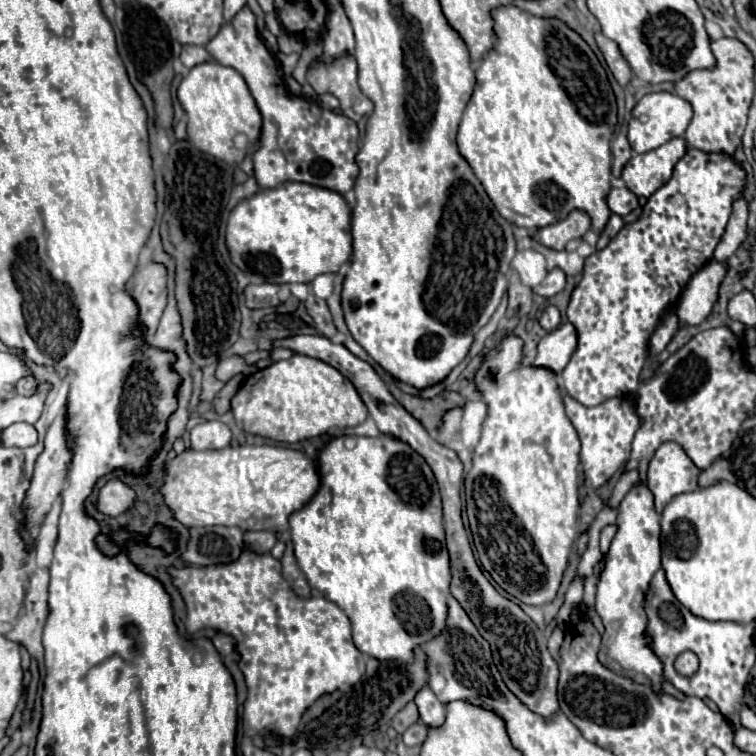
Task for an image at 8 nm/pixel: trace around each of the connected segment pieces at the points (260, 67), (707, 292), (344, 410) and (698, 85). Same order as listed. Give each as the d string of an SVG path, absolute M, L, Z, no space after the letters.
M247 6L205 48L219 64L235 68L245 78L263 116L261 148L253 154L255 178L261 188L275 188L289 180L335 190L337 194L353 188L359 174L355 164L355 154L359 152L357 124L343 114L325 112L313 100L287 92L283 78L277 74L277 60L263 44L257 32L257 20Z
M709 264L697 270L691 282L685 286L679 300L679 320L681 324L701 324L717 300L719 284L725 276L725 264Z
M305 354L279 360L245 378L243 386L231 400L231 410L241 430L289 444L323 436L331 428L355 428L367 418L367 408L355 386L327 362Z
M737 38L713 40L711 50L717 58L717 66L713 70L689 72L681 82L675 84L675 94L693 106L693 120L685 130L687 144L707 154L715 152L733 156L741 146L741 136L747 124L747 112L755 90L753 56Z

